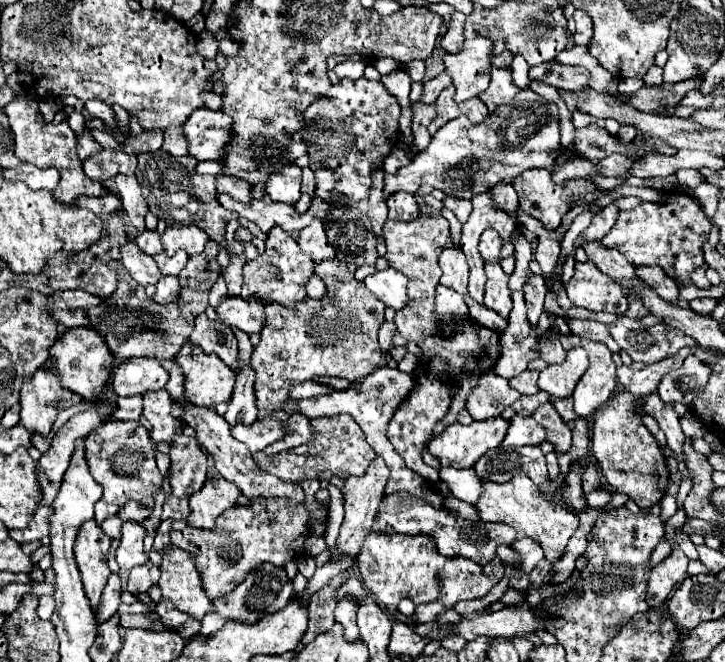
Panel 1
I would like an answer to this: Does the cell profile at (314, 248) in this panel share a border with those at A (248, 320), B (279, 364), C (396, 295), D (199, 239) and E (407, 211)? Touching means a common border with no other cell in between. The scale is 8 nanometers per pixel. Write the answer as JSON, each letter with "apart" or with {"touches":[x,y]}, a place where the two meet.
{"A":"apart","B":{"touches":[325,259]},"C":"apart","D":"apart","E":"apart"}

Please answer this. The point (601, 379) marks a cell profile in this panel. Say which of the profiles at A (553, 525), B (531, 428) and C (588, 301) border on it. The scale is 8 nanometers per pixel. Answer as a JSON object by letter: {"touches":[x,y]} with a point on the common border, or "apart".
{"A":"apart","B":"apart","C":"apart"}

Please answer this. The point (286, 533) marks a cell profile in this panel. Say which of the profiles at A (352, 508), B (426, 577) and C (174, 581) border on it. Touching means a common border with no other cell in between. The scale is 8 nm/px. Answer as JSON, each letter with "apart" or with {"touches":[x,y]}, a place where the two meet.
{"A":"apart","B":"apart","C":{"touches":[195,567]}}

